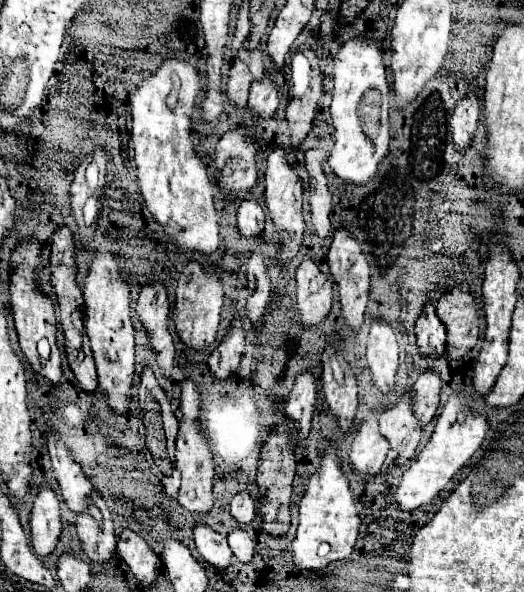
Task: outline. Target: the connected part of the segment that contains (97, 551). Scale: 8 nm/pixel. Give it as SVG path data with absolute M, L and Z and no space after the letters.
M91 488L91 502L99 508L101 520L89 512L77 514L77 534L83 544L85 554L93 562L107 562L116 553L117 536L114 521L107 500L101 496L99 488Z

